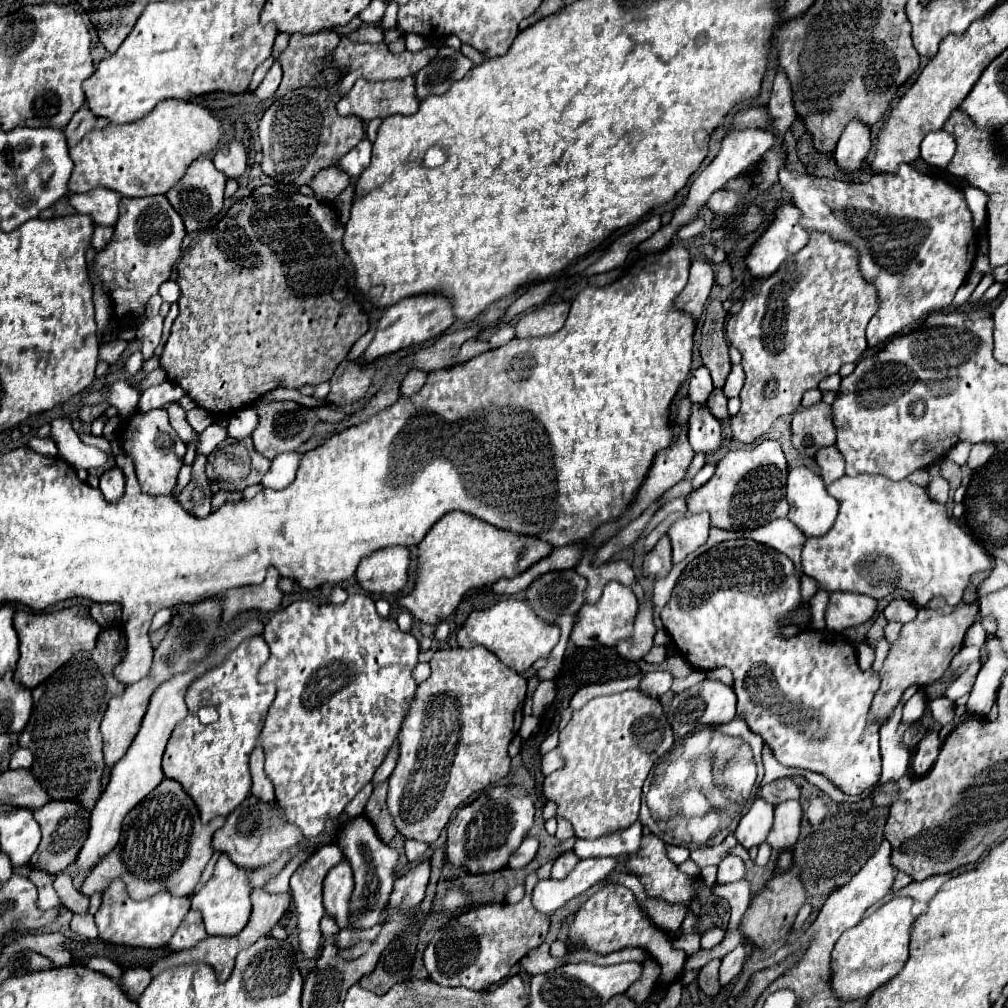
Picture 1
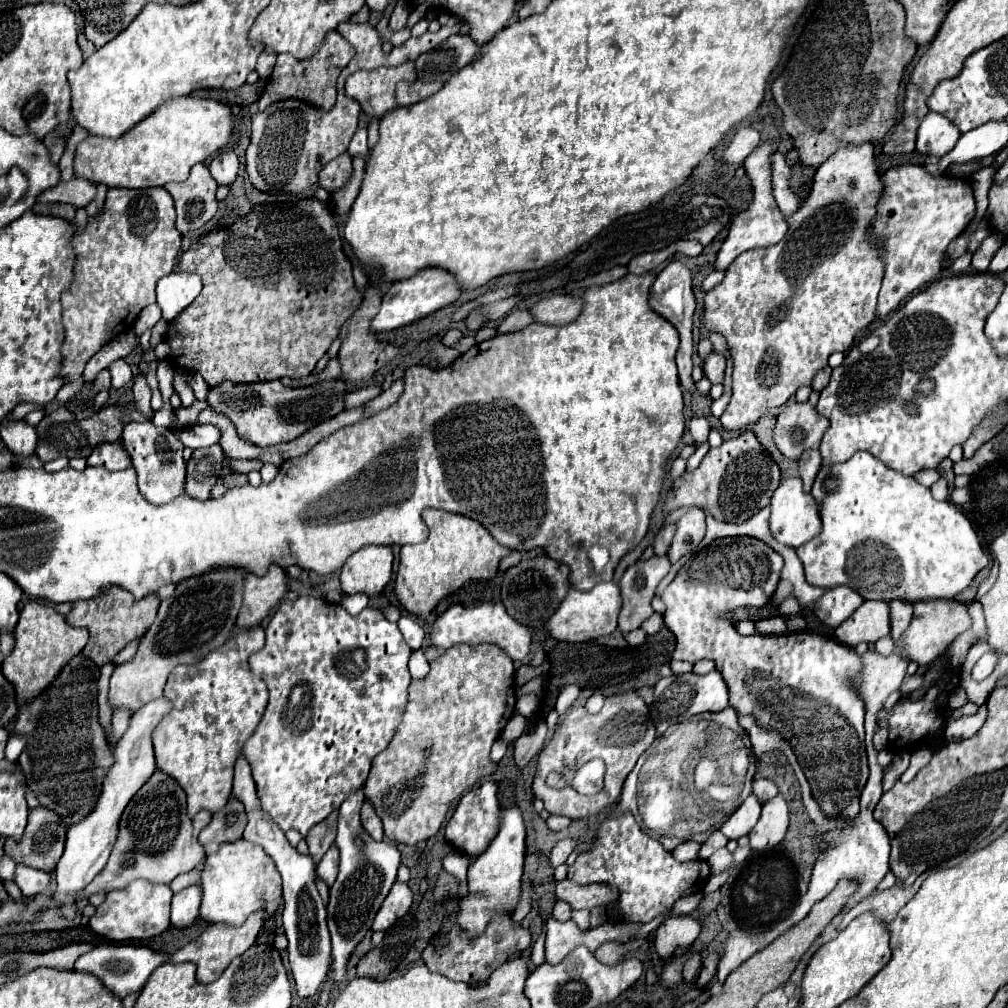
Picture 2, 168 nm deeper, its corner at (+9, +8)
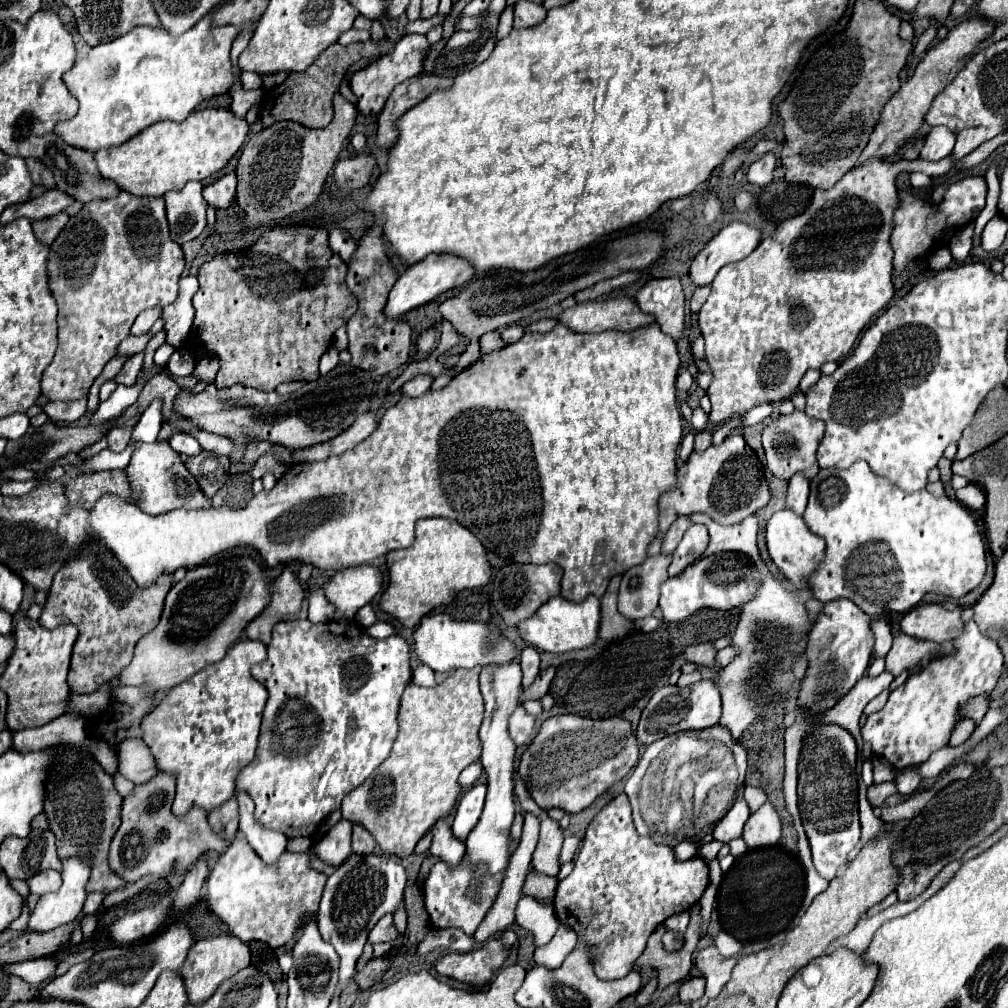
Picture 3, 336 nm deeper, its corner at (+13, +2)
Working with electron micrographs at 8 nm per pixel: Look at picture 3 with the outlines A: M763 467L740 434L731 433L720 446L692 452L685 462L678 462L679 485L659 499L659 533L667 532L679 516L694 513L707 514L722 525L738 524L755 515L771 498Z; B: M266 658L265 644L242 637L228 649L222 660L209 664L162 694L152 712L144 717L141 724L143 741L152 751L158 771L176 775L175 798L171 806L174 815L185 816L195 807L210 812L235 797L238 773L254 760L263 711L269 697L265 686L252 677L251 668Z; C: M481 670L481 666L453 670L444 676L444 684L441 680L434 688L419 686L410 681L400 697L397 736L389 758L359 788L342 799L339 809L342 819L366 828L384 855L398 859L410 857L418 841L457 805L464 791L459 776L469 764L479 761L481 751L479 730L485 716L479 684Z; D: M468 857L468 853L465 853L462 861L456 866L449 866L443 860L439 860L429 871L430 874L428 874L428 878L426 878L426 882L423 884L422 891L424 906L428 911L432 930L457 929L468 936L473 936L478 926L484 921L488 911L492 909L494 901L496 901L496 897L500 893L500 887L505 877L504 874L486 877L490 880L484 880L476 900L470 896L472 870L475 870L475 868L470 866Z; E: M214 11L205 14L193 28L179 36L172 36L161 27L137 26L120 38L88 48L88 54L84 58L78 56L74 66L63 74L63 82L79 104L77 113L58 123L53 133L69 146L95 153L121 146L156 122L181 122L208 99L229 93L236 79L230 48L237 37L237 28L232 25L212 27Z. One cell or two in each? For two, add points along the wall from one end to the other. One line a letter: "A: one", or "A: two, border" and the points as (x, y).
A: one
B: one
C: one
D: one
E: one

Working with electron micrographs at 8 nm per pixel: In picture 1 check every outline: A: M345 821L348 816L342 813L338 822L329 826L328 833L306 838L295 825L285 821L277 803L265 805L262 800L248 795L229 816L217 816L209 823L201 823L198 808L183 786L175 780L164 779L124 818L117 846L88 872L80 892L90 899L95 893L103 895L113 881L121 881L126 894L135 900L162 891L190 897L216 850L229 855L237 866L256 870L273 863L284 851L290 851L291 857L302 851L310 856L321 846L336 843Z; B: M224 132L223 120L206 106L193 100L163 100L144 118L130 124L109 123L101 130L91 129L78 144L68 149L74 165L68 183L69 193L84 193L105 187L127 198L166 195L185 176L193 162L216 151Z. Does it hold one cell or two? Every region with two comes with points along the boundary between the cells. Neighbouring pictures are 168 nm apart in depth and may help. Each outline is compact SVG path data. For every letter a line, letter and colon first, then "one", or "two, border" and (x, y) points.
A: two, border (226, 817), (222, 825), (212, 836), (210, 846), (214, 850)
B: one

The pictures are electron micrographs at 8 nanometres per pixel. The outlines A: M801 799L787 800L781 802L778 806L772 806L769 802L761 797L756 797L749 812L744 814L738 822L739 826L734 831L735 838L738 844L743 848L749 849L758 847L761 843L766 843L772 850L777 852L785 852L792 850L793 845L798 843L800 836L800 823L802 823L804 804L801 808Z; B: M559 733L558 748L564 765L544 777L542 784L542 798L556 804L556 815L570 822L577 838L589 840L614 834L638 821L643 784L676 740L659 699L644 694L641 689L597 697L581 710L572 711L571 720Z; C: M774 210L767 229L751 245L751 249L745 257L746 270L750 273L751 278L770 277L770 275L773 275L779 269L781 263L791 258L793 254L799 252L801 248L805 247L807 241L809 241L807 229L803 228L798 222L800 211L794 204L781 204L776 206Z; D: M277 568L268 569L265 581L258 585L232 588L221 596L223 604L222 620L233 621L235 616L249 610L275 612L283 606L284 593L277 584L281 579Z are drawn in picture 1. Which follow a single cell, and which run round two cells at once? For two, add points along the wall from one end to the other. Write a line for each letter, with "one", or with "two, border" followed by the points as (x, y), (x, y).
A: two, border (774, 807), (772, 823), (764, 838), (764, 842)
B: one
C: one
D: one

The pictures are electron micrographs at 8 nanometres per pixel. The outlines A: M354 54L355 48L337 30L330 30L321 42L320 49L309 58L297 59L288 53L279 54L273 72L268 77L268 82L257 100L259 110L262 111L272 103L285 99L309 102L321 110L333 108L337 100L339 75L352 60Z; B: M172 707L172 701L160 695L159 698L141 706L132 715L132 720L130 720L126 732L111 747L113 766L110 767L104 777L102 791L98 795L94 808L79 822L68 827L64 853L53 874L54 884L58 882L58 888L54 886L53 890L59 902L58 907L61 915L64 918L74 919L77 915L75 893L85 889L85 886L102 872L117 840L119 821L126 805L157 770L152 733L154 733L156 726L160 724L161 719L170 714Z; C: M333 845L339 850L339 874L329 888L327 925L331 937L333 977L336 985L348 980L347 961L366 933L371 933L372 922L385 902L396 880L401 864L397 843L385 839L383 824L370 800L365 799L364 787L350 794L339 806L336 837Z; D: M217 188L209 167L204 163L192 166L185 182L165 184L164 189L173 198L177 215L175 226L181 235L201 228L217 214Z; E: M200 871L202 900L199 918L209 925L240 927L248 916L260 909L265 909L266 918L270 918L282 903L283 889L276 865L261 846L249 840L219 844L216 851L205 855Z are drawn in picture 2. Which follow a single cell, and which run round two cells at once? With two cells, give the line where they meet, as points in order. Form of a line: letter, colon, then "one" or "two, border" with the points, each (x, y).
A: one
B: one
C: two, border (365, 799), (359, 813), (361, 824), (375, 839), (385, 840)
D: one
E: one

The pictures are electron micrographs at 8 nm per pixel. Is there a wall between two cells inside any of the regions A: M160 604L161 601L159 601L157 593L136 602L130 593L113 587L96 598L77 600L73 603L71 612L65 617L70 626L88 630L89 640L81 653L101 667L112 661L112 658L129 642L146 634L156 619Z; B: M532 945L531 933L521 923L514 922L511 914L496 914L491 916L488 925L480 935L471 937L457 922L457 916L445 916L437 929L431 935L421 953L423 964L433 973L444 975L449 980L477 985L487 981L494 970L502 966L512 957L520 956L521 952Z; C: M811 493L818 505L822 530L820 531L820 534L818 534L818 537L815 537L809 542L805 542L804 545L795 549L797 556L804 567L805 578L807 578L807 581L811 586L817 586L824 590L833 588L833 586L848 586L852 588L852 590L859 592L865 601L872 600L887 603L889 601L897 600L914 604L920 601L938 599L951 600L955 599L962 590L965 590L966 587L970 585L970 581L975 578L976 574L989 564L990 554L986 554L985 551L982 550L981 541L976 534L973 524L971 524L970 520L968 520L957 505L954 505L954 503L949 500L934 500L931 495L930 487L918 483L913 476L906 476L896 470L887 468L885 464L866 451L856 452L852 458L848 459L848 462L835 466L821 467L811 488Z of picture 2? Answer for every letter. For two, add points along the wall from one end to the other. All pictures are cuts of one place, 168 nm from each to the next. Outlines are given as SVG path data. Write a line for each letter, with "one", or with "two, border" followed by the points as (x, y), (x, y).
A: one
B: one
C: one

